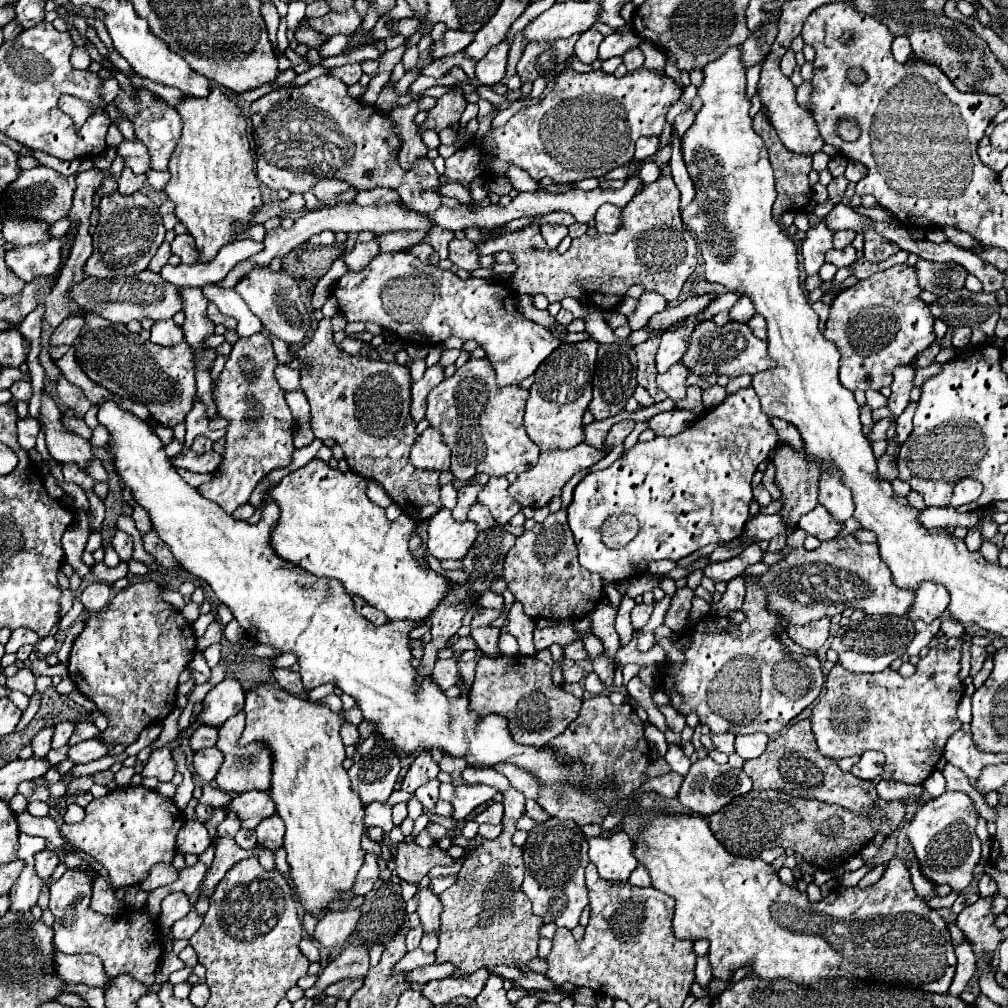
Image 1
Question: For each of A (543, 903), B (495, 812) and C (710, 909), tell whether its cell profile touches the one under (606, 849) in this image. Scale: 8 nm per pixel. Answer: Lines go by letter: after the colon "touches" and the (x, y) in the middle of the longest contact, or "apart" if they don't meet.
A: touches (587, 850)
B: apart
C: touches (633, 854)

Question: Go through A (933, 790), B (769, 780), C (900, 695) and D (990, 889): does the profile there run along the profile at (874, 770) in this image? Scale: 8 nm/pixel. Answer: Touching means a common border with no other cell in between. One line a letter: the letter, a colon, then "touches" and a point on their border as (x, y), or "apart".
A: apart
B: touches (859, 777)
C: touches (881, 752)
D: apart

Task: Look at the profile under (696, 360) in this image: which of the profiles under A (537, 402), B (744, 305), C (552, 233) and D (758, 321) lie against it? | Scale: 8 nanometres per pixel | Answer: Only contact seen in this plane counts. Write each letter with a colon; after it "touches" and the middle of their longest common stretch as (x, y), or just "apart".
A: apart
B: touches (737, 321)
C: apart
D: touches (753, 333)

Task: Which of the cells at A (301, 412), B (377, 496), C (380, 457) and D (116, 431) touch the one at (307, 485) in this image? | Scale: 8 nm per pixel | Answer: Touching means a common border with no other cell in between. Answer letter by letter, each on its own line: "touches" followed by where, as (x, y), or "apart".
A: apart
B: touches (371, 500)
C: touches (358, 474)
D: touches (292, 562)

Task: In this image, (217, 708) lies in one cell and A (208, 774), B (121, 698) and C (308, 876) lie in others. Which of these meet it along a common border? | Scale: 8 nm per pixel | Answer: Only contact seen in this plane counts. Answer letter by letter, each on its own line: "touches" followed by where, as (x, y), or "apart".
A: apart
B: apart
C: touches (244, 701)

